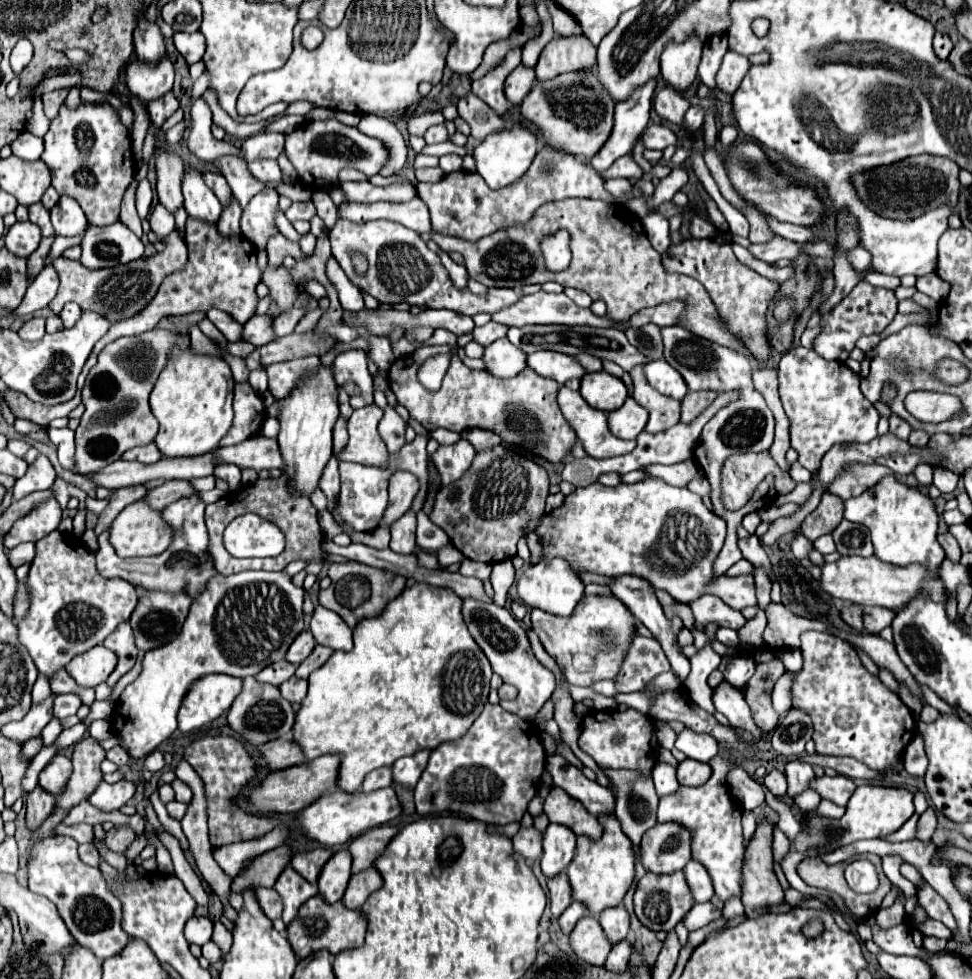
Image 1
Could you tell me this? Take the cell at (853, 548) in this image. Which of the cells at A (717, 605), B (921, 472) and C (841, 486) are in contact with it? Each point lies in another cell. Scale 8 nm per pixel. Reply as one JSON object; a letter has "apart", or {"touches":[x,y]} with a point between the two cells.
{"A":"apart","B":"apart","C":"apart"}

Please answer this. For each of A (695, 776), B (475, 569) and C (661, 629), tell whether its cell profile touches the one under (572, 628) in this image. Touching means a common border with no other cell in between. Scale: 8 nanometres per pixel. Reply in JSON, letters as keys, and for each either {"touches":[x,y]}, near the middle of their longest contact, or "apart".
{"A":"apart","B":"apart","C":{"touches":[625,606]}}

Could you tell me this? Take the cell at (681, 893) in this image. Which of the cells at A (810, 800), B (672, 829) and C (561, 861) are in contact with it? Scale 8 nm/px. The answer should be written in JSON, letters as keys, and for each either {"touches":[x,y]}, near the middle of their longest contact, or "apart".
{"A":"apart","B":{"touches":[664,873]},"C":"apart"}

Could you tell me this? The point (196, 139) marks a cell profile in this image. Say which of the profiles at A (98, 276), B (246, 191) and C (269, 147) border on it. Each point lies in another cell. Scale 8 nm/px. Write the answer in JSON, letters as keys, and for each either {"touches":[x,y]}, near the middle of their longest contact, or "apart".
{"A":"apart","B":{"touches":[227,155]},"C":{"touches":[241,150]}}

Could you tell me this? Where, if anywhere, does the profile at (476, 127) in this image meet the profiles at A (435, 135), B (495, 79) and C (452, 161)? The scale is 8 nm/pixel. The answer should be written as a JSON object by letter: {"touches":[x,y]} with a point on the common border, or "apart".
{"A":"apart","B":{"touches":[485,103]},"C":"apart"}

